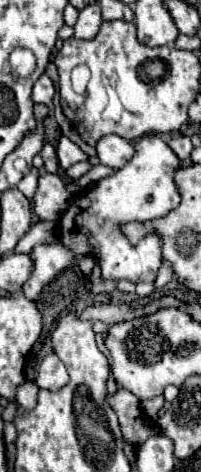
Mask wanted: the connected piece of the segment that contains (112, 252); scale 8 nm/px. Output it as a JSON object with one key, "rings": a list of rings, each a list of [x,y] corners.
{"rings":[[[159,135],[141,137],[135,143],[135,155],[125,167],[117,169],[115,175],[99,179],[61,215],[55,243],[35,245],[31,249],[29,257],[33,261],[33,273],[21,287],[23,295],[35,301],[41,289],[55,275],[59,275],[65,267],[77,267],[79,259],[85,255],[93,255],[95,265],[101,267],[103,281],[155,281],[155,275],[163,263],[159,235],[151,233],[143,237],[137,245],[131,245],[121,233],[121,225],[129,221],[149,221],[155,217],[163,217],[179,205],[179,191],[173,181],[173,173],[179,165],[179,157]]]}

